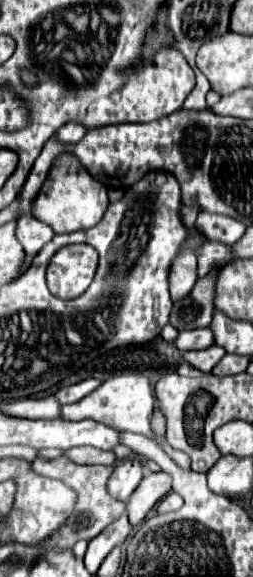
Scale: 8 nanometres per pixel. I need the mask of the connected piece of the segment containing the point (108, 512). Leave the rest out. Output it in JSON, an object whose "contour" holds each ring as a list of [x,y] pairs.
{"contour":[[[39,456],[35,462],[32,462],[31,467],[33,471],[39,472],[39,474],[42,472],[43,476],[61,478],[79,496],[73,516],[61,526],[59,532],[55,532],[45,542],[47,546],[71,548],[77,540],[91,540],[103,528],[107,528],[111,522],[115,522],[119,516],[125,514],[125,504],[121,504],[121,500],[113,500],[113,496],[109,496],[109,492],[107,492],[107,480],[109,480],[109,476],[113,472],[113,466],[79,466],[79,464],[71,462],[67,456],[61,456],[61,458],[55,458],[55,460],[47,460],[47,458]]]}

